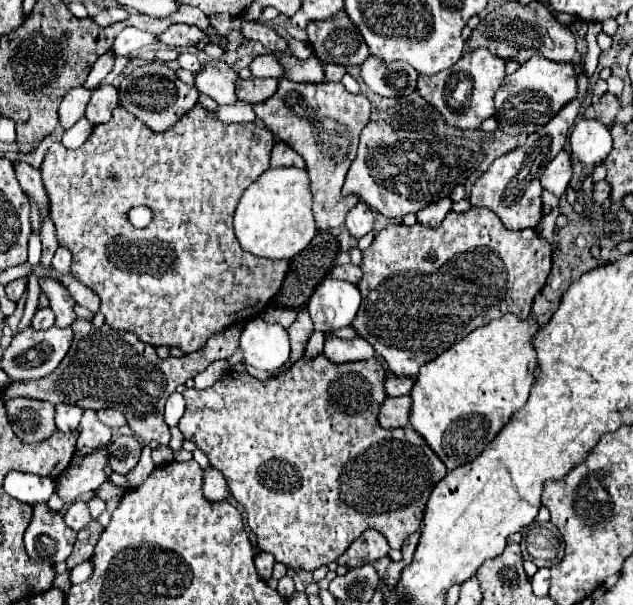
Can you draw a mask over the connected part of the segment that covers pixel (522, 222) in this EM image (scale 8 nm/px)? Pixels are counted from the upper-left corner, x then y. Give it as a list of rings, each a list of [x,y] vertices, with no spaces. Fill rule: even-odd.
[[[577,59],[577,67],[581,67],[581,75],[579,75],[579,97],[571,103],[567,103],[567,107],[563,107],[563,111],[559,111],[559,115],[555,115],[555,119],[551,119],[547,123],[547,127],[541,127],[541,131],[531,133],[527,137],[527,143],[519,145],[517,149],[513,149],[511,153],[495,159],[491,163],[491,167],[475,181],[471,193],[469,193],[469,203],[475,207],[487,207],[491,209],[495,215],[499,215],[501,223],[511,229],[511,231],[521,231],[521,229],[535,229],[541,219],[543,219],[543,205],[541,205],[541,183],[539,177],[543,175],[547,163],[551,163],[551,159],[563,149],[571,127],[575,125],[575,119],[579,115],[579,107],[583,103],[583,97],[589,89],[589,81],[587,75],[583,73],[583,59]]]

